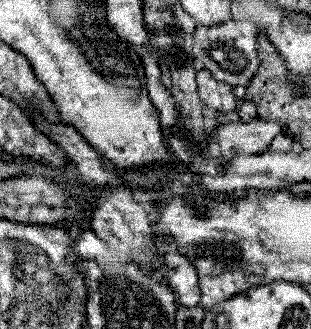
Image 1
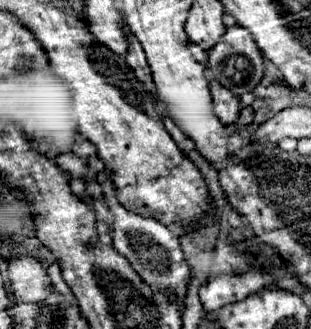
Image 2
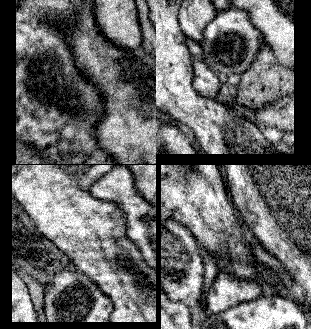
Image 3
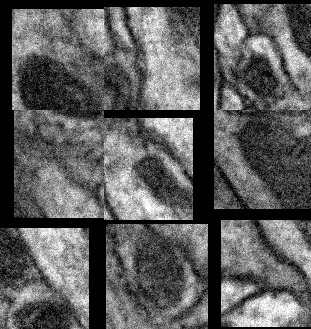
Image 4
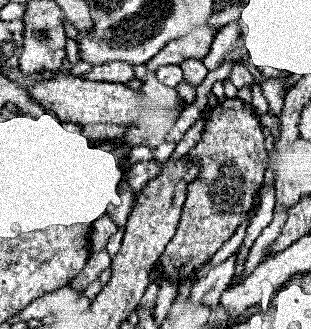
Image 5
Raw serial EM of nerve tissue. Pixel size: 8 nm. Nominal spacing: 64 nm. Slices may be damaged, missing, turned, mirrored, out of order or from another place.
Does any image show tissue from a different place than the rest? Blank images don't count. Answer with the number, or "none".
5

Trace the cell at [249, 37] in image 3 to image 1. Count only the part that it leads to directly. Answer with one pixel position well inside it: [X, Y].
[229, 52]

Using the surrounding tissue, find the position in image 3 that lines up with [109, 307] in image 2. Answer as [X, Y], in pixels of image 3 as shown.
[125, 287]

